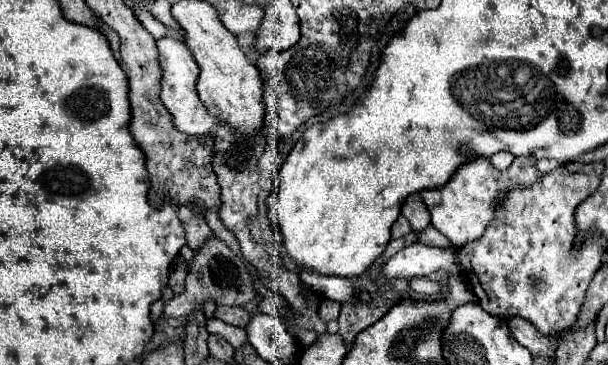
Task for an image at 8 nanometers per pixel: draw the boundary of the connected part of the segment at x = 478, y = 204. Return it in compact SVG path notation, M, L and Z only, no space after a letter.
M475 157L463 163L453 173L449 183L437 189L421 191L421 197L429 213L433 213L433 227L441 231L453 243L453 247L461 247L483 237L487 225L495 219L495 213L507 199L509 191L513 191L515 187L531 187L533 183L539 183L541 177L543 173L535 167L533 157L515 157L511 167L505 171L497 171L487 157Z

